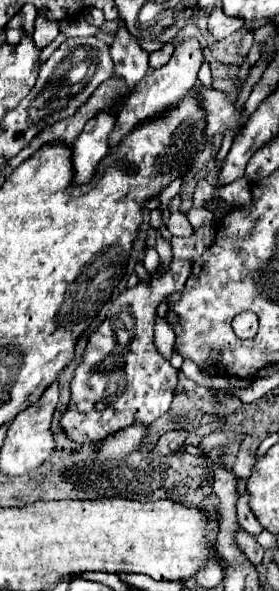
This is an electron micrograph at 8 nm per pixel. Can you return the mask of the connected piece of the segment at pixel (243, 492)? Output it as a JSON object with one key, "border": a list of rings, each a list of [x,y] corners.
{"border":[[[245,480],[239,482],[239,500],[237,500],[237,522],[241,528],[245,528],[251,536],[259,534],[263,528],[257,522],[257,516],[253,516],[253,510],[249,508],[249,492],[245,488]]]}

